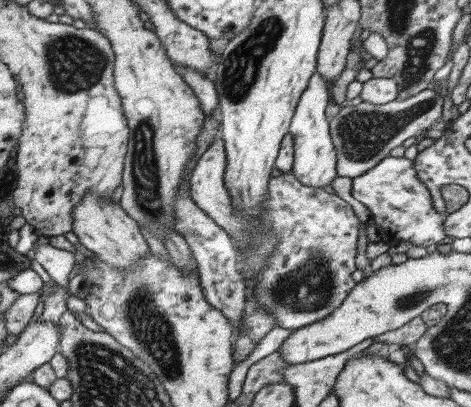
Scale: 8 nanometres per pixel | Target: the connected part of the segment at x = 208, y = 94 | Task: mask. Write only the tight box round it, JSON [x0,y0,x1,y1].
[176,67,219,120]

